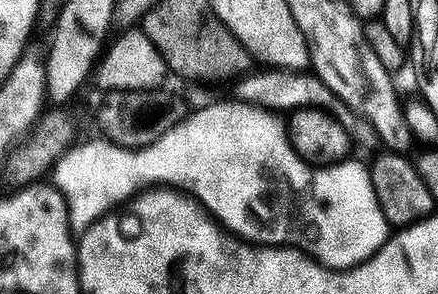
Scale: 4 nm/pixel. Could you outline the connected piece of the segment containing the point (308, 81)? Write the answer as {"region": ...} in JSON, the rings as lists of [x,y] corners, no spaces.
{"region":[[[263,68],[260,71],[260,74],[248,72],[234,83],[234,86],[236,85],[234,97],[238,101],[270,112],[280,112],[279,110],[290,112],[308,108],[323,110],[326,114],[333,115],[341,124],[356,149],[361,148],[373,152],[380,147],[378,134],[369,121],[353,113],[315,74],[298,70],[276,70],[274,68]]]}

